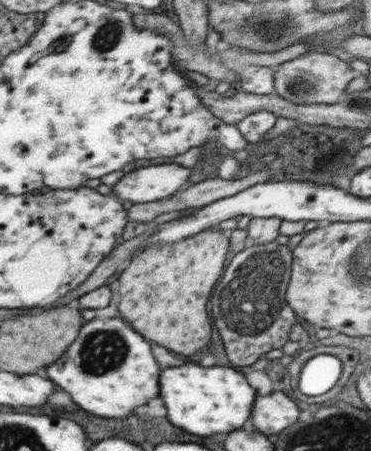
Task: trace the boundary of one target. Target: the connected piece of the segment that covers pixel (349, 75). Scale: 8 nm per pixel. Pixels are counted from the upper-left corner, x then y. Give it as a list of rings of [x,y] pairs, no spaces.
[[[309,53],[282,63],[274,68],[272,77],[274,92],[281,98],[295,104],[317,103],[322,105],[337,103],[337,98],[343,94],[343,90],[347,90],[347,86],[355,78],[353,70],[349,70],[345,62],[326,53]]]

